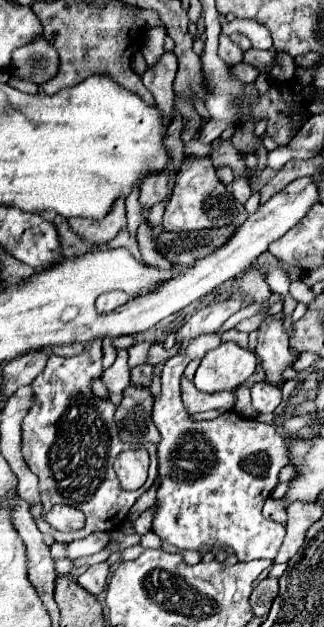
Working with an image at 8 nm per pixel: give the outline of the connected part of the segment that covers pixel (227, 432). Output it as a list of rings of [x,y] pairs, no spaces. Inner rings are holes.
[[[220,332],[198,336],[196,340],[192,340],[192,344],[188,344],[188,352],[184,352],[184,356],[176,354],[164,362],[164,368],[160,374],[162,376],[162,396],[154,398],[154,410],[152,410],[152,420],[162,434],[162,442],[158,444],[158,470],[160,470],[158,502],[160,502],[160,508],[156,512],[152,530],[166,544],[172,544],[180,550],[198,550],[218,540],[230,546],[236,552],[238,560],[242,562],[256,560],[256,558],[274,560],[286,536],[286,528],[282,524],[264,520],[262,504],[270,496],[272,488],[278,484],[278,472],[288,462],[286,440],[276,432],[274,426],[254,420],[254,418],[248,420],[234,410],[224,412],[216,420],[194,422],[190,420],[190,414],[186,412],[182,398],[180,398],[180,378],[184,372],[184,362],[190,362],[194,358],[204,358],[208,350],[218,348],[220,344],[222,344]]]

